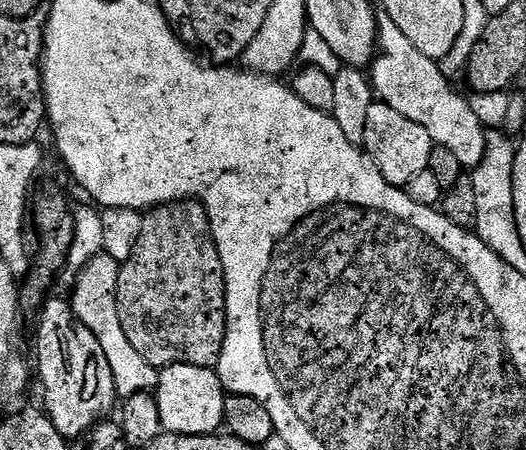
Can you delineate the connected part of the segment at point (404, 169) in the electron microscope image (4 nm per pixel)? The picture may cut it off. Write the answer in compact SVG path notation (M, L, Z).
M372 102L370 110L366 112L366 133L362 147L374 165L378 165L382 177L390 181L390 185L407 188L408 183L418 177L418 173L427 171L433 146L430 134L426 133L422 125L410 121L384 102Z

